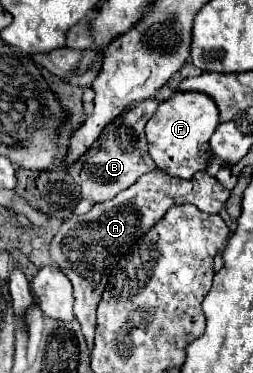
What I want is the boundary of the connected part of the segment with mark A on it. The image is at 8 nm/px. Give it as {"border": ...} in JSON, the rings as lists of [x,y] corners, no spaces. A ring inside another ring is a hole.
{"border":[[[156,169],[150,175],[142,175],[142,179],[138,179],[130,189],[118,193],[114,199],[106,203],[96,203],[86,215],[74,215],[60,225],[60,231],[52,239],[50,255],[52,261],[62,267],[64,275],[74,285],[74,315],[82,325],[82,333],[90,349],[94,347],[96,307],[110,277],[110,265],[116,261],[116,257],[122,255],[124,249],[130,249],[130,245],[138,237],[142,237],[158,219],[162,219],[162,213],[166,213],[170,207],[194,203],[204,213],[214,215],[226,205],[228,197],[230,191],[206,171],[200,171],[198,175],[194,175],[194,179],[184,181],[180,177],[170,177],[164,171]],[[92,273],[106,273],[108,277],[92,277]]]}

